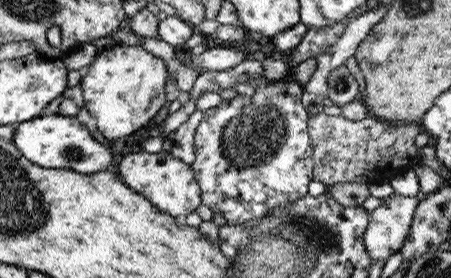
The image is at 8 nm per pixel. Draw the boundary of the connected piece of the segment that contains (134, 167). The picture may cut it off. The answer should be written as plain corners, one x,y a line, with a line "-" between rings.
139,151
127,154
118,165
124,184
151,201
161,212
184,219
202,203
202,190
195,179
191,165
175,158
171,152
149,153

